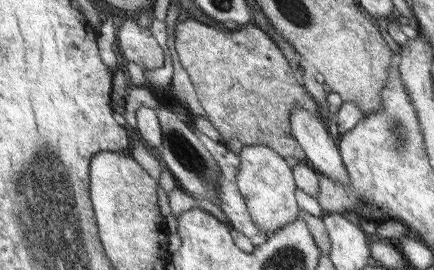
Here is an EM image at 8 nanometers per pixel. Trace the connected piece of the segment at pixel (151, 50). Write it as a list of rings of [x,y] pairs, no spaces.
[[[132,16],[119,28],[117,44],[127,63],[138,64],[141,71],[154,70],[164,66],[165,50],[153,37],[146,22]]]

